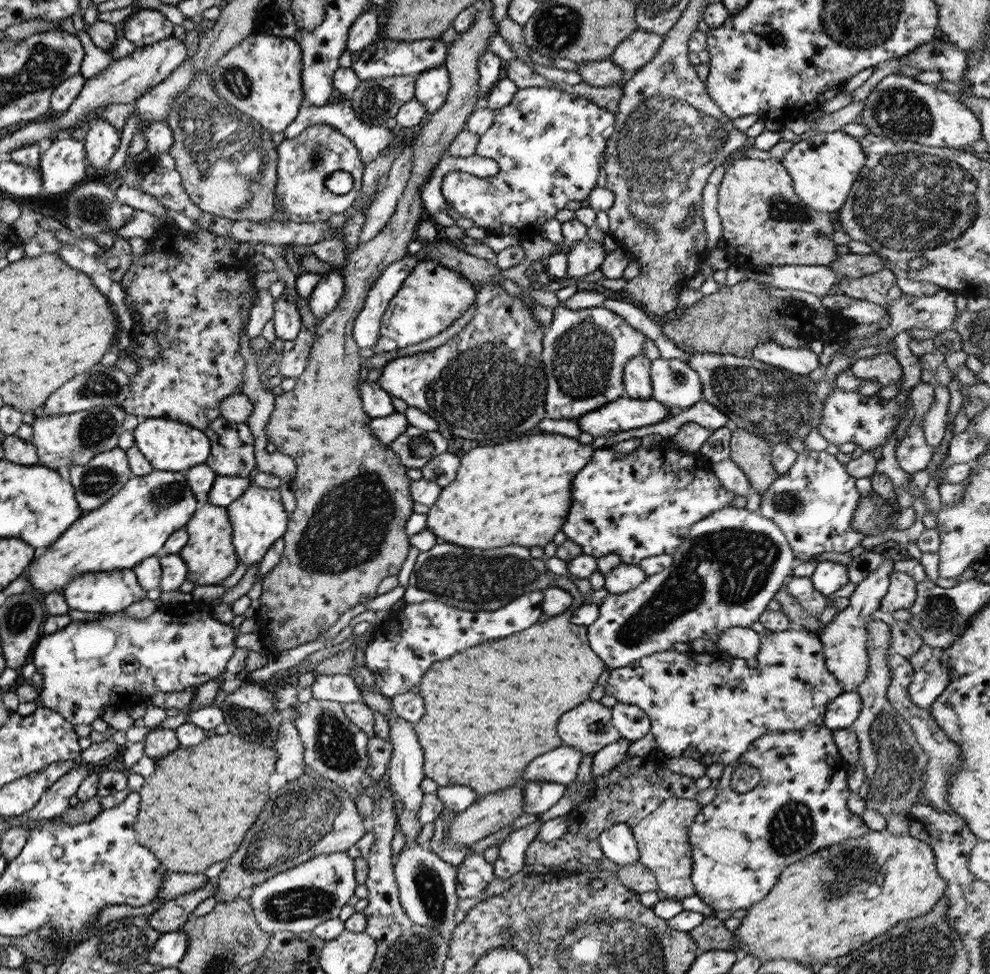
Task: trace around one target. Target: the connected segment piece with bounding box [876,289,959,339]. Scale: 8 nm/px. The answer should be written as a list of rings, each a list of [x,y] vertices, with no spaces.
[[[941,289],[933,296],[920,296],[920,298],[914,298],[912,296],[902,295],[897,300],[887,299],[888,308],[890,308],[891,316],[891,328],[881,330],[876,334],[885,338],[894,339],[900,332],[910,329],[923,329],[924,327],[930,330],[936,331],[937,334],[946,332],[946,330],[952,330],[953,324],[957,319],[956,305],[956,293],[950,292],[948,289]]]

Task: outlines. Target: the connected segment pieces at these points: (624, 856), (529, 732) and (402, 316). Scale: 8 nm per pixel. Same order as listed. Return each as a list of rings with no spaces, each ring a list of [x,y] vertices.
[[[620,823],[606,830],[599,836],[599,845],[606,856],[617,865],[634,864],[639,860],[639,850],[631,826]]]
[[[568,612],[551,617],[550,620],[546,620],[542,624],[534,624],[534,626],[530,626],[530,628],[518,632],[518,634],[512,634],[508,638],[500,638],[500,640],[494,640],[494,642],[484,642],[484,644],[478,644],[478,646],[474,646],[474,648],[470,648],[466,652],[454,654],[448,660],[444,659],[434,662],[418,685],[420,687],[418,695],[426,702],[426,714],[415,724],[415,733],[423,750],[425,776],[431,778],[438,786],[452,786],[456,784],[468,786],[480,797],[517,784],[516,780],[524,774],[526,766],[534,758],[551,752],[551,750],[563,744],[562,740],[558,738],[558,734],[556,734],[556,724],[558,724],[560,716],[566,710],[578,706],[580,702],[590,700],[590,693],[596,687],[600,674],[606,670],[608,668],[604,665],[604,662],[589,646],[588,627],[570,623]]]
[[[428,258],[412,267],[400,290],[391,298],[381,318],[380,336],[373,346],[375,354],[394,352],[438,336],[452,326],[475,302],[476,290],[463,275]]]

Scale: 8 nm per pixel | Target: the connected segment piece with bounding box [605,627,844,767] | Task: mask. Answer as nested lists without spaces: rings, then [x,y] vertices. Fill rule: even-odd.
[[[793,627],[791,630],[783,632],[773,632],[766,630],[764,635],[760,635],[760,652],[756,654],[752,660],[736,658],[726,652],[717,652],[715,656],[710,654],[697,653],[693,650],[691,652],[683,654],[677,652],[675,649],[663,651],[660,653],[646,656],[644,659],[632,662],[628,666],[624,666],[618,669],[609,669],[610,674],[608,676],[608,682],[606,682],[605,695],[614,697],[619,702],[639,706],[648,716],[651,722],[651,729],[656,744],[670,756],[674,758],[690,758],[696,761],[700,759],[706,759],[707,767],[713,764],[724,764],[724,766],[736,764],[738,758],[742,758],[742,754],[749,747],[749,744],[762,736],[764,733],[770,731],[795,731],[806,729],[817,724],[822,724],[823,714],[826,710],[827,704],[834,701],[840,694],[844,693],[842,685],[836,681],[836,677],[826,669],[826,659],[824,659],[824,647],[822,647],[822,641],[814,633],[805,631],[804,629]]]

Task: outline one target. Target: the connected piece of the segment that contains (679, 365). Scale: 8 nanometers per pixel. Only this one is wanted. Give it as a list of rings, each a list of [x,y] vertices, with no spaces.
[[[660,357],[651,362],[651,379],[653,386],[653,398],[668,406],[674,412],[679,412],[690,408],[702,398],[703,390],[699,374],[690,368],[686,362],[677,358],[666,360]]]

